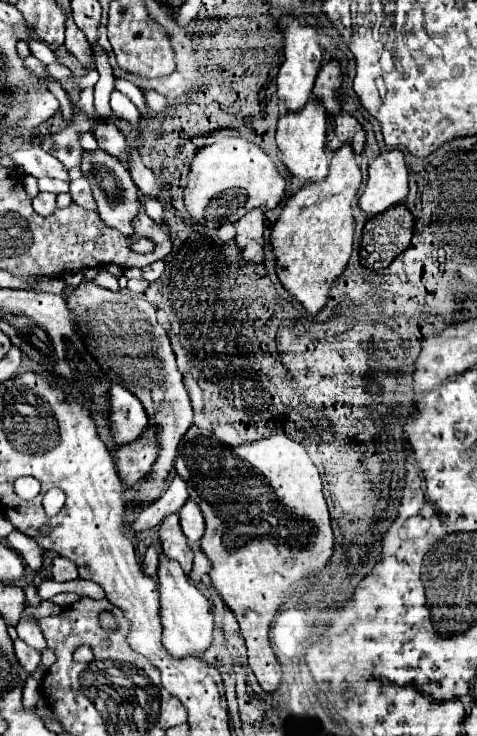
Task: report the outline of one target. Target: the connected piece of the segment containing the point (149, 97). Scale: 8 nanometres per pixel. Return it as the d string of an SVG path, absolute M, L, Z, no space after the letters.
M145 90L143 96L145 96L145 104L151 110L155 110L155 112L163 112L165 110L165 106L167 106L167 98L165 96L161 96L161 94L153 92L153 90Z

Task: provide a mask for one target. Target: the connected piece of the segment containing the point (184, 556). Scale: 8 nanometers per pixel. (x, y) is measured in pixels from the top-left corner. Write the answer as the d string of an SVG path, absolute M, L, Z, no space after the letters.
M171 514L163 520L161 528L159 528L159 538L161 538L161 546L163 546L163 552L177 560L183 568L185 574L189 574L191 570L191 564L193 564L193 552L191 548L187 546L187 540L181 532L181 526L179 526L179 520L177 520L177 514Z

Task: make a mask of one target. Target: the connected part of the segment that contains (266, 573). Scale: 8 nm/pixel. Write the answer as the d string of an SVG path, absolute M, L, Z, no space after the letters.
M191 426L179 444L175 472L187 482L189 498L197 502L205 518L205 534L199 548L211 560L209 578L239 622L253 674L263 690L273 692L281 682L281 666L269 646L269 624L289 592L291 580L297 578L297 574L291 572L307 572L309 568L311 574L325 568L333 554L333 532L321 476L311 464L305 448L283 434L231 448L219 442L213 432L197 426Z

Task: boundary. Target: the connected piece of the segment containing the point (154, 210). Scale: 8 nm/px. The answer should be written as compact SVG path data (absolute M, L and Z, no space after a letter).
M141 192L137 194L139 196L139 202L143 204L143 208L145 208L145 212L157 222L157 224L161 224L163 222L163 204L159 202L159 198L153 198L153 196L143 196Z

